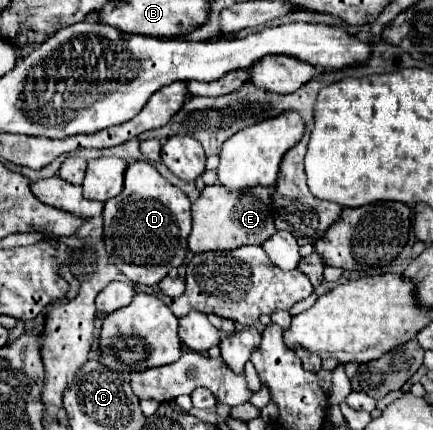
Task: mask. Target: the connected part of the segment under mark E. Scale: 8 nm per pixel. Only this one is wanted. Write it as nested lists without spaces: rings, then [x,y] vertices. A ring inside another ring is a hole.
[[[220,183],[206,185],[200,191],[200,197],[192,203],[192,231],[188,235],[188,249],[192,253],[204,253],[230,251],[240,245],[262,245],[276,231],[270,195],[272,187],[226,191]]]

